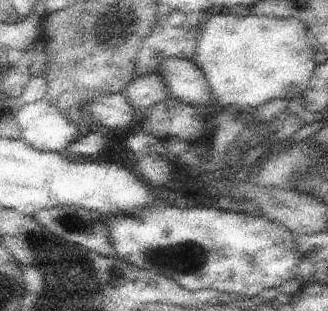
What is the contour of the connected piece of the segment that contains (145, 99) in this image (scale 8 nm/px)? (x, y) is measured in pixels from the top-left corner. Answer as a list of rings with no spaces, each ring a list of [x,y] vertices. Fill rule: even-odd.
[[[134,73],[133,79],[129,81],[129,85],[125,89],[125,93],[127,93],[129,103],[140,114],[151,107],[155,107],[155,105],[158,105],[157,103],[169,99],[171,96],[169,87],[165,85],[165,79],[159,77],[157,73],[141,75],[141,77],[137,73]]]

